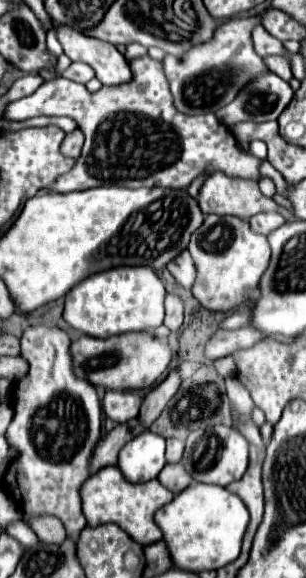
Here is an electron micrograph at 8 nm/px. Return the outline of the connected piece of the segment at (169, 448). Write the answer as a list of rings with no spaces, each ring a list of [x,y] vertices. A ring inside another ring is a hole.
[[[166,439],[166,461],[168,463],[178,463],[184,453],[184,441],[180,439]]]

